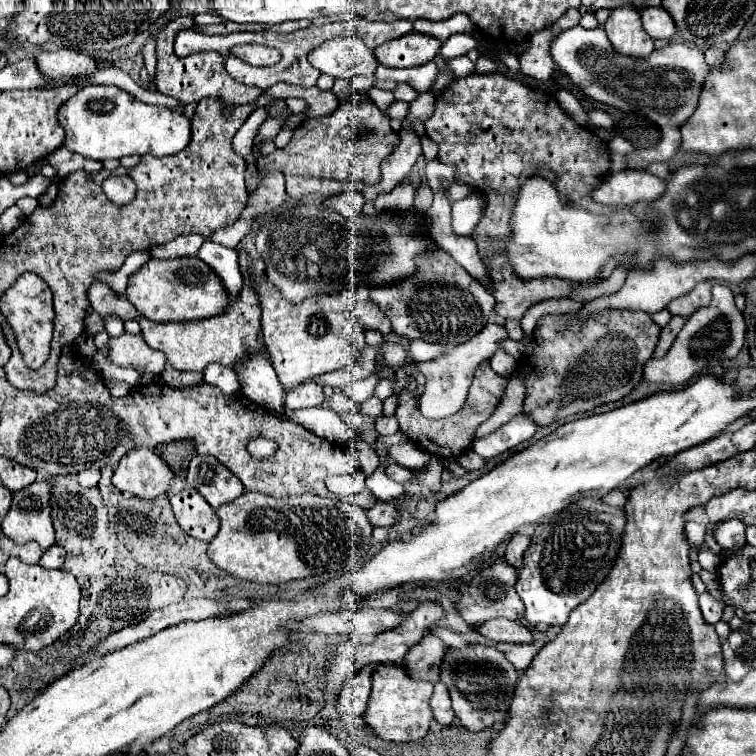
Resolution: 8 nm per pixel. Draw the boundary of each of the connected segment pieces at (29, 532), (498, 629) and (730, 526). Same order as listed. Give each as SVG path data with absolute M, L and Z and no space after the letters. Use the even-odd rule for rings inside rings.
M36 480L28 488L22 488L20 492L14 492L12 506L8 514L2 518L2 532L12 538L18 544L26 544L30 540L38 542L42 550L48 550L54 546L54 526L52 526L52 508L50 508L50 496L52 496L52 480Z
M504 618L490 620L486 624L476 626L476 630L494 642L514 642L514 644L532 644L534 642L532 630L514 620L504 620Z
M726 520L714 526L712 534L716 538L716 542L722 548L734 548L734 546L744 546L746 544L746 524L742 524L740 520Z

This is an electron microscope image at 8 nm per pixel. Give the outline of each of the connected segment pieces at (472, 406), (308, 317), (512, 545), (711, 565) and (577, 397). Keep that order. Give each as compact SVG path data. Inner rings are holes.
M484 360L480 362L480 366L476 368L476 374L474 374L474 380L472 380L472 386L470 386L470 392L468 392L468 398L466 398L466 404L462 406L462 410L450 418L444 418L444 420L424 420L422 414L418 412L418 404L416 400L412 398L410 392L402 392L400 398L398 398L398 410L396 410L396 420L400 424L400 430L404 434L410 436L410 440L414 440L424 452L430 452L434 456L460 456L462 452L466 452L470 448L470 442L474 440L474 432L476 428L488 420L492 416L492 412L496 410L502 394L504 394L504 386L506 386L506 378L498 376L492 368L490 368L490 362Z
M262 276L260 280L254 278L254 286L256 292L260 294L260 304L262 304L262 336L264 336L264 344L272 356L272 366L280 378L280 382L284 384L284 390L292 390L294 386L312 380L318 374L324 372L332 372L332 370L340 370L348 364L348 360L356 360L356 356L360 354L358 348L354 348L350 342L346 342L346 334L344 334L344 324L346 320L352 316L352 304L354 300L354 292L342 292L338 296L314 296L304 300L302 304L290 304L286 302L280 292L276 292L276 288L266 280L266 276ZM318 302L326 302L326 330L334 332L326 332L322 334L322 314L320 314L320 304ZM322 338L328 340L328 344L322 344Z
M514 534L512 540L506 546L506 556L504 558L506 558L508 564L512 564L516 568L516 572L520 572L520 568L522 568L522 554L528 548L528 544L530 544L530 538L528 536Z
M702 546L700 550L698 550L698 558L696 558L698 562L700 562L700 566L704 568L704 570L710 570L710 572L714 572L716 570L716 566L720 564L720 554L716 554L716 552L712 552L708 546Z
M604 310L584 322L576 322L566 314L542 316L534 330L536 348L532 358L528 358L528 366L524 370L528 382L528 396L524 402L526 412L534 418L536 424L546 426L556 420L584 414L594 410L596 406L624 398L636 384L640 384L642 368L646 360L652 358L658 336L660 326L650 318L650 314L640 310Z

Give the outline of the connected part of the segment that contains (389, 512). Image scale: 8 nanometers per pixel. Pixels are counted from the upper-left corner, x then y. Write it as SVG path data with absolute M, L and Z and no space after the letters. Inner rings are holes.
M376 502L376 506L372 506L366 514L368 514L368 520L372 526L392 526L396 522L398 510L394 504Z

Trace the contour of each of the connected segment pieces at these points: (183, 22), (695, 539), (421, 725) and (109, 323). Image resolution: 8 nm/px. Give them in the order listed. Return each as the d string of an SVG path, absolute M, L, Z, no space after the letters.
M178 16L172 22L168 22L160 32L156 32L156 86L158 92L176 98L180 104L196 104L202 98L220 98L224 106L236 106L236 104L250 104L256 102L258 96L262 94L260 88L246 86L236 82L224 68L224 58L218 52L198 52L186 58L178 58L172 50L174 38L178 32L192 28L194 22L190 16Z
M686 522L684 526L684 534L686 540L690 542L690 558L696 558L696 550L704 544L704 534L706 534L706 526L696 524L696 522Z
M404 662L398 664L378 664L372 672L372 694L368 708L364 712L364 722L382 738L382 740L392 740L392 742L410 742L410 740L420 740L426 736L432 716L430 708L430 696L432 696L432 682L430 680L420 680L412 676L406 668Z
M110 316L110 318L104 318L104 330L108 332L108 336L110 338L116 338L116 336L120 336L120 332L124 332L124 328L122 328L122 322L116 318L116 316Z

